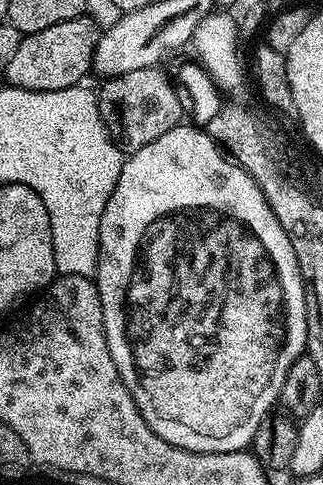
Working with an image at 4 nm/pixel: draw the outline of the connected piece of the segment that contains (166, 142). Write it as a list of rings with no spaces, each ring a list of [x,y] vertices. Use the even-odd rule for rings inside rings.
[[[187,125],[174,126],[169,132],[165,132],[165,136],[153,140],[153,144],[145,144],[145,148],[134,151],[133,156],[124,161],[121,168],[121,176],[117,180],[117,188],[113,188],[113,196],[109,196],[109,204],[105,204],[105,212],[101,215],[99,259],[97,260],[93,281],[101,296],[103,327],[105,328],[105,340],[109,344],[109,356],[113,356],[113,364],[117,364],[117,372],[121,376],[125,388],[129,388],[129,392],[133,396],[133,400],[137,404],[145,424],[149,424],[149,428],[153,428],[153,432],[157,432],[157,436],[161,436],[161,440],[165,440],[169,444],[189,452],[216,454],[217,452],[247,450],[257,432],[257,428],[261,424],[261,420],[265,420],[265,416],[276,409],[279,393],[285,384],[285,376],[289,376],[289,368],[293,368],[293,364],[307,349],[307,293],[303,287],[303,277],[299,271],[297,256],[293,252],[293,244],[289,244],[289,236],[285,236],[285,228],[281,228],[281,224],[277,220],[277,216],[274,215],[273,208],[265,200],[261,188],[258,187],[237,161],[232,161],[230,157],[225,156],[220,144],[207,134],[206,129],[199,127],[198,130],[195,126]]]

